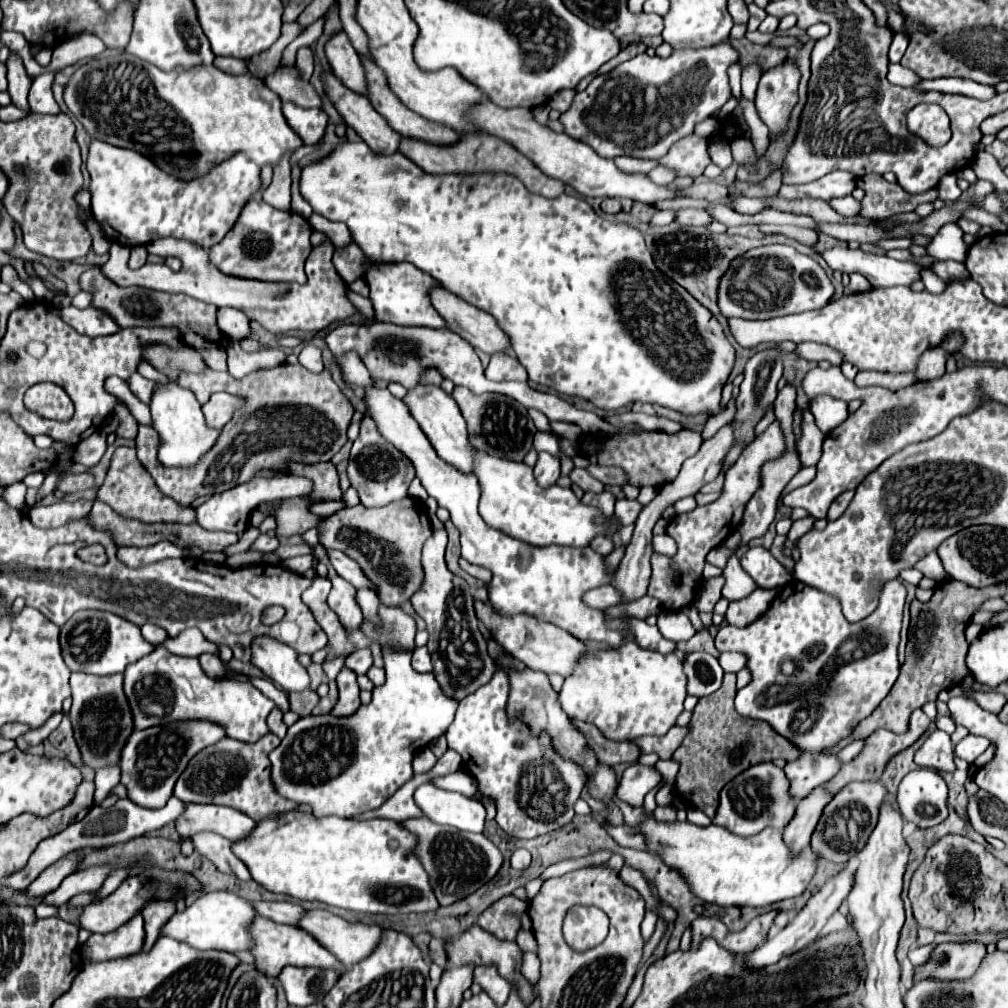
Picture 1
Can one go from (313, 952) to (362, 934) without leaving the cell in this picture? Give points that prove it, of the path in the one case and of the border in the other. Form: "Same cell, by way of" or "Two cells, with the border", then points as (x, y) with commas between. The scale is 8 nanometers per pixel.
Two cells, with the border (297, 925), (301, 930), (305, 930), (313, 938), (316, 938), (317, 942), (333, 954), (341, 962), (342, 967), (346, 969)

